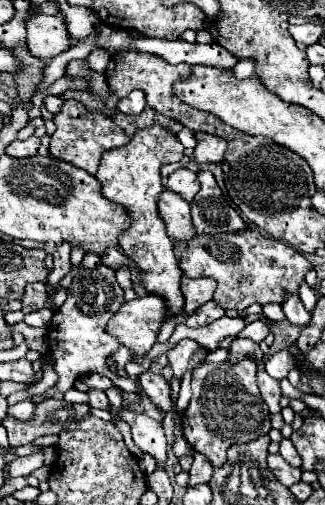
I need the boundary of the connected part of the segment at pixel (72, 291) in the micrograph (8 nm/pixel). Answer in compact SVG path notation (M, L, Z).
M97 266L93 270L83 270L75 276L73 284L67 288L67 300L65 304L55 312L51 324L49 324L49 348L53 358L53 370L59 374L59 384L51 388L45 398L53 398L55 392L67 392L73 382L81 374L105 374L123 391L136 392L138 383L132 378L123 378L109 372L105 366L105 360L109 354L113 354L121 344L107 332L107 320L115 316L115 312L123 306L125 296L123 288L115 280L115 272L107 266Z

